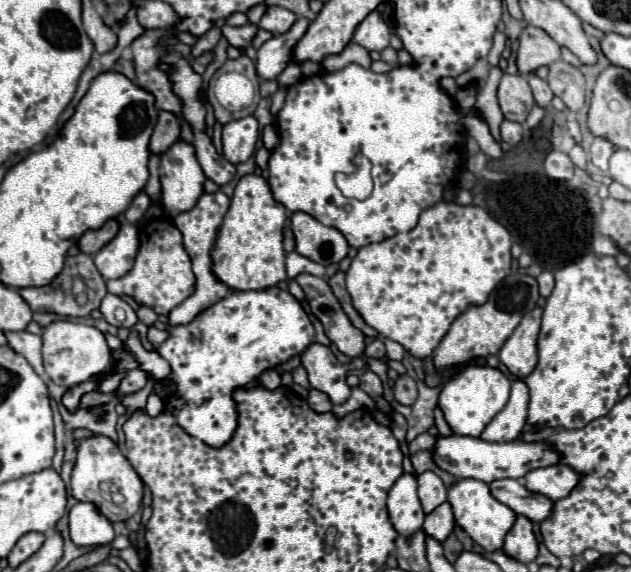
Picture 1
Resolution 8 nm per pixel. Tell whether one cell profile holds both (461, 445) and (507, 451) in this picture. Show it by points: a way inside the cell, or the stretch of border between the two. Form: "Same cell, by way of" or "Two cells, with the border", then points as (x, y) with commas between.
Same cell, by way of (484, 449)

